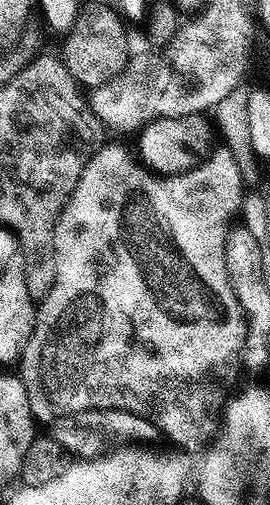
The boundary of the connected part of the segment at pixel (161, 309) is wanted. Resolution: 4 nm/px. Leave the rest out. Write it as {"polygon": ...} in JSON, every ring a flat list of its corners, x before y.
{"polygon":[[107,143,98,149,84,166,76,190,68,198,64,210,54,227,54,257,56,278,52,290,37,305,34,329,20,353,20,375,26,383,30,409,39,421,58,422,63,418,79,416,82,411,97,408,115,408,131,411,152,421,159,431,175,440,181,451,201,453,220,431,227,400,235,391,238,370,243,367,242,351,245,349,245,313,233,293,225,262,225,242,236,217,242,211,244,179,232,150,219,146,206,161,195,163,187,172,172,176,159,176,125,152,118,144]]}

